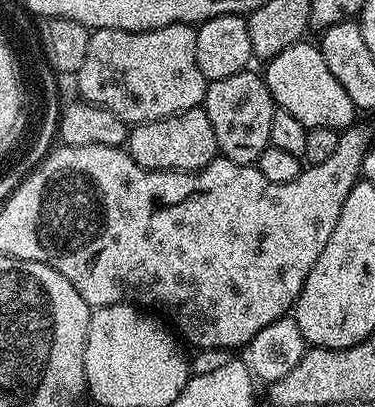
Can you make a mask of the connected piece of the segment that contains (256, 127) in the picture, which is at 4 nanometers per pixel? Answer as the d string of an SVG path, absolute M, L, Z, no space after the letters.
M246 68L234 76L208 83L202 108L210 116L217 151L234 164L251 166L270 144L270 116L278 109L259 73Z

